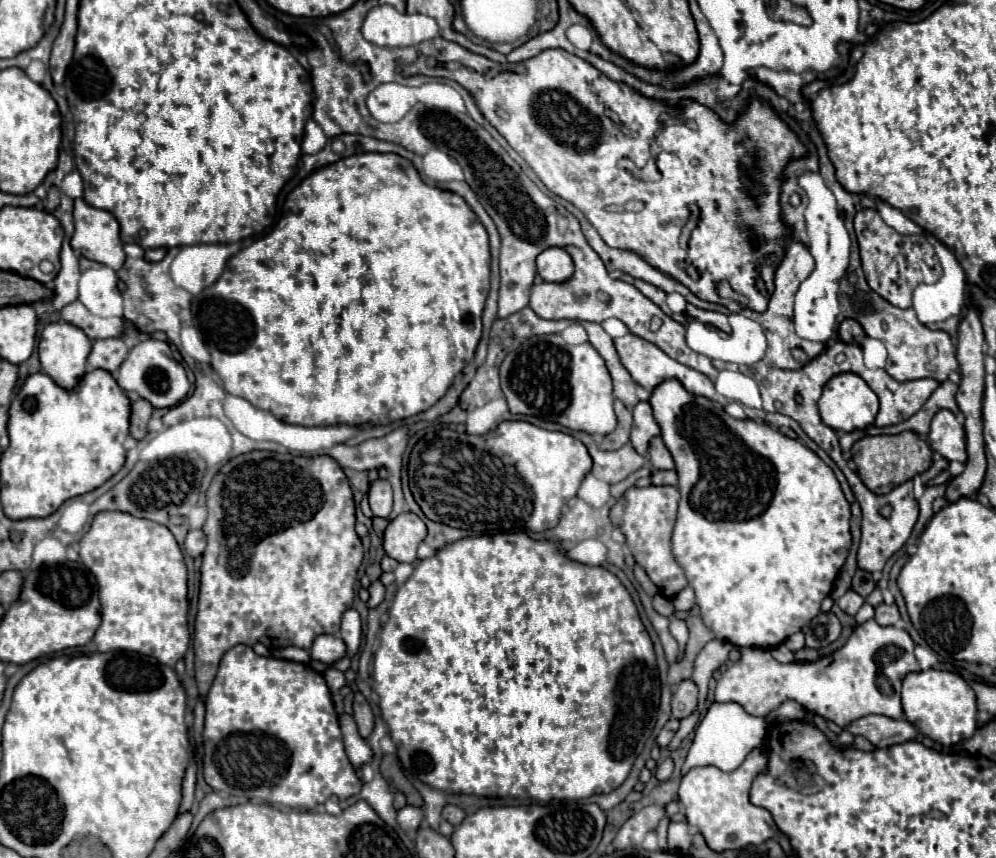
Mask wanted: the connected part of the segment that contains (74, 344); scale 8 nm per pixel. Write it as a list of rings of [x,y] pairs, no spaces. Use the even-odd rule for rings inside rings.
[[[52,322],[42,330],[38,342],[42,372],[48,374],[64,390],[72,390],[78,384],[78,380],[86,374],[86,358],[90,354],[90,348],[92,348],[92,340],[84,332],[80,332],[80,328],[68,322]]]

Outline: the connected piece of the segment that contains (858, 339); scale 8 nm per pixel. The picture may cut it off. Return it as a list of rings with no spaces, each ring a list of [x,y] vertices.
[[[846,318],[838,328],[838,336],[840,336],[840,340],[844,340],[848,344],[862,344],[862,340],[866,338],[866,332],[862,330],[862,326],[856,320]]]

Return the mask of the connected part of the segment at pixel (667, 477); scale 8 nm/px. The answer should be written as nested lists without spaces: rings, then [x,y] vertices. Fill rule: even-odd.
[[[652,470],[650,480],[652,480],[652,484],[654,484],[654,486],[664,486],[664,484],[676,486],[676,484],[678,484],[676,470]]]

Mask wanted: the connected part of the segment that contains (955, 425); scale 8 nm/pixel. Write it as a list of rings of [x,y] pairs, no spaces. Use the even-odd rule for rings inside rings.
[[[940,410],[934,414],[928,434],[930,448],[944,456],[946,460],[958,460],[966,462],[966,432],[964,426],[956,420],[956,416],[950,410]]]

